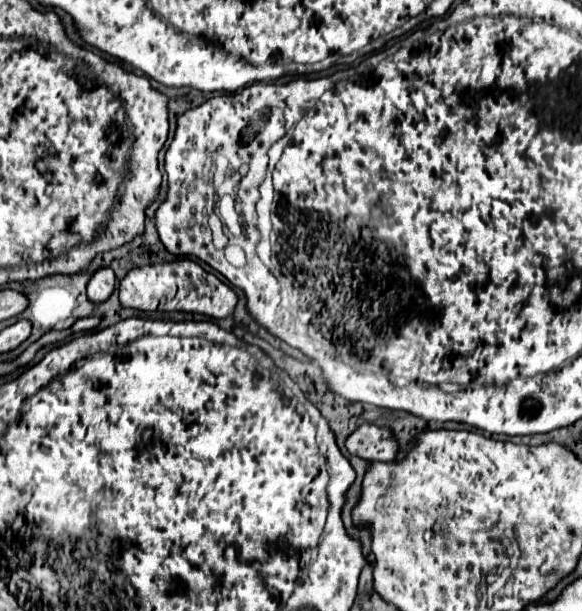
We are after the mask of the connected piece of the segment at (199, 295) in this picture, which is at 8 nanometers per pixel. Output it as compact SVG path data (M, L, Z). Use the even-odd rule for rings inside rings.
M177 259L171 263L151 263L131 269L119 283L119 299L123 307L139 311L191 311L215 319L231 317L237 307L237 293L225 285L217 275L207 273L191 259Z

